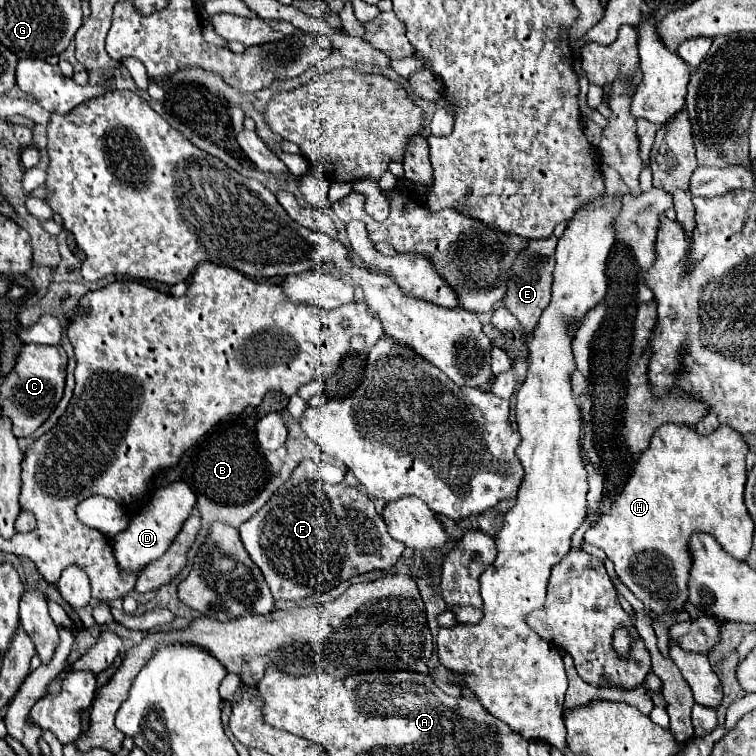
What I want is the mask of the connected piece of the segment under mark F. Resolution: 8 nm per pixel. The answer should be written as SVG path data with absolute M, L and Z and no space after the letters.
M313 461L299 463L291 477L273 493L269 503L265 503L265 507L253 515L253 519L247 519L239 527L239 533L245 551L263 571L263 577L277 601L299 601L309 595L325 593L355 575L367 571L389 571L405 549L401 541L395 541L387 533L387 525L377 515L367 493L359 491L357 487L349 487L345 481L337 485L323 483Z

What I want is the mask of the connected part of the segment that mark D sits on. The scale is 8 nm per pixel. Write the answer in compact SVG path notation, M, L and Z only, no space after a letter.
M173 481L157 489L149 505L143 507L143 511L131 519L129 527L117 533L113 539L113 553L115 553L117 565L121 567L121 571L137 575L145 565L159 559L173 543L175 535L179 533L181 525L185 523L193 507L195 507L195 495L187 481Z

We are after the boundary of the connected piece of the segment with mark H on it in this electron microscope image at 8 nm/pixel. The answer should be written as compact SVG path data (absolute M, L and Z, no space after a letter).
M663 425L653 433L649 447L641 453L625 489L605 509L597 527L585 533L585 543L591 543L607 553L607 557L615 563L619 579L653 613L677 613L687 601L687 577L691 561L681 559L681 547L685 547L691 533L705 531L713 535L731 557L739 561L747 557L753 537L753 521L743 503L747 453L749 445L731 427L719 427L709 435L697 435L693 427Z

